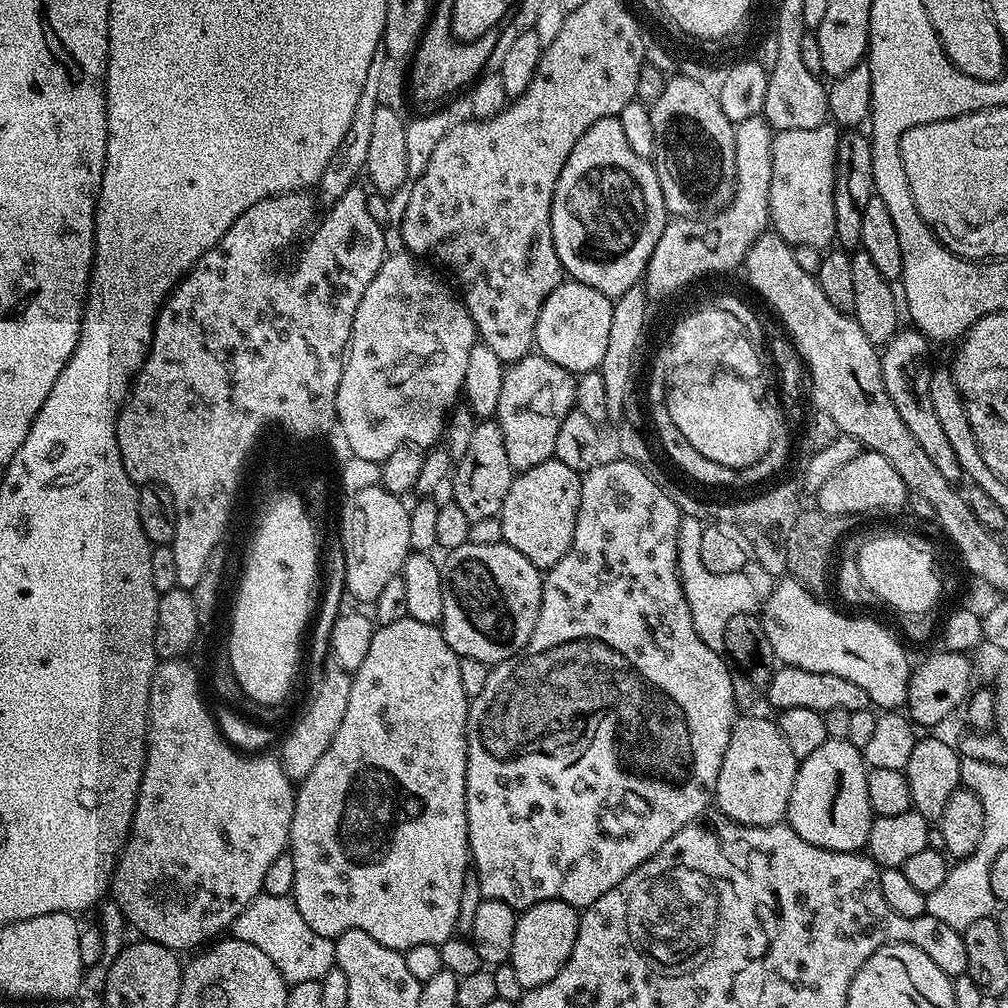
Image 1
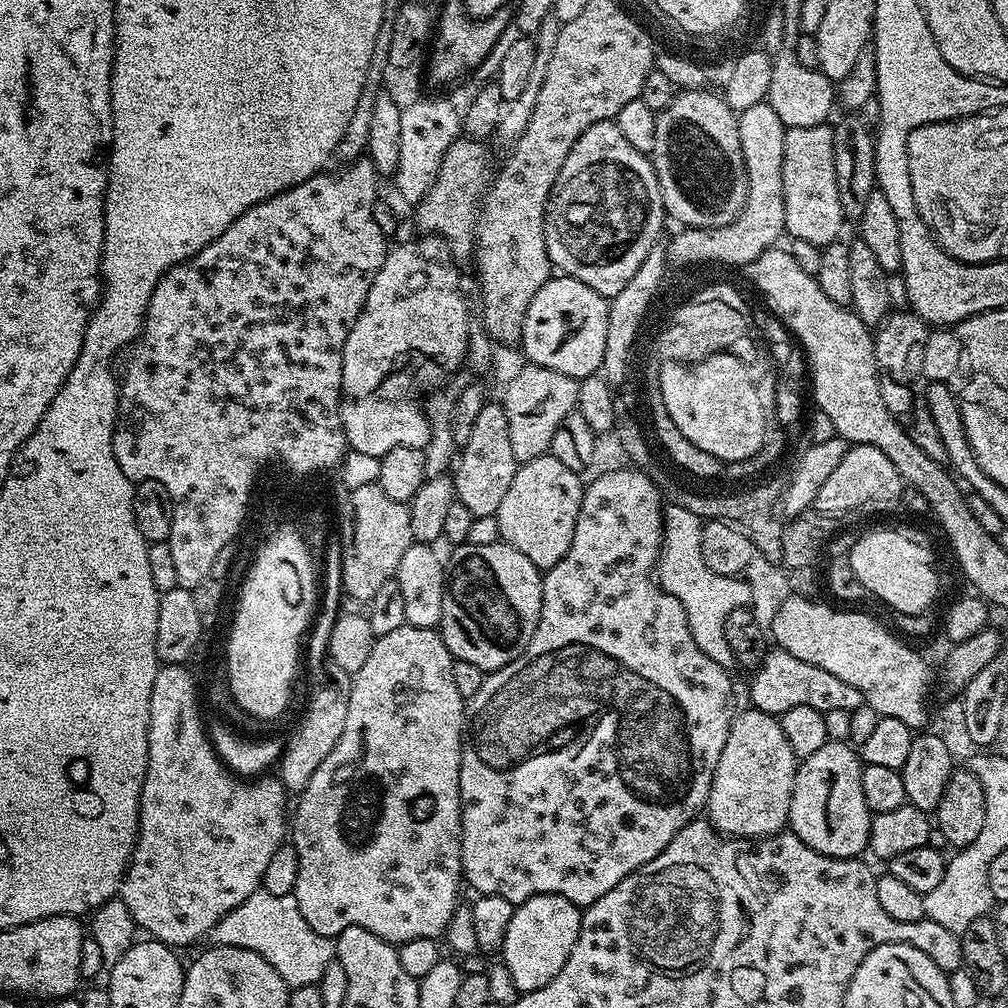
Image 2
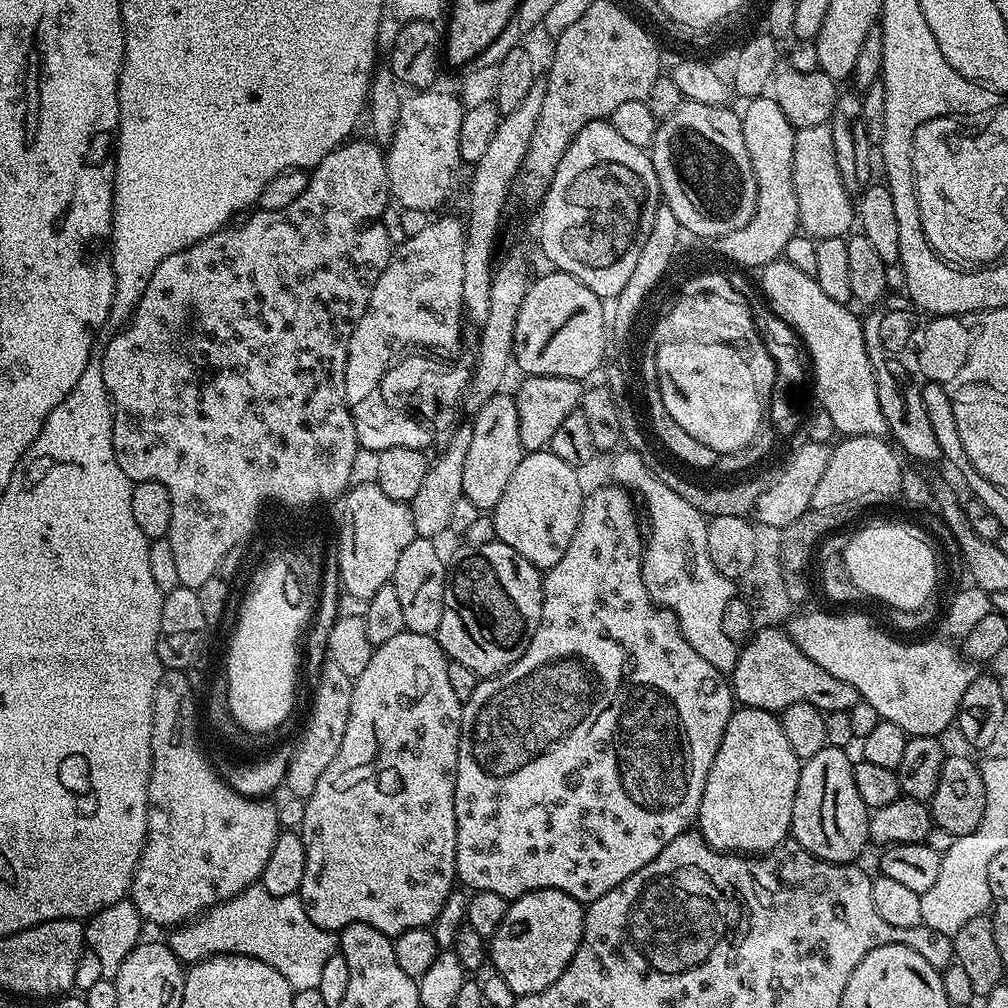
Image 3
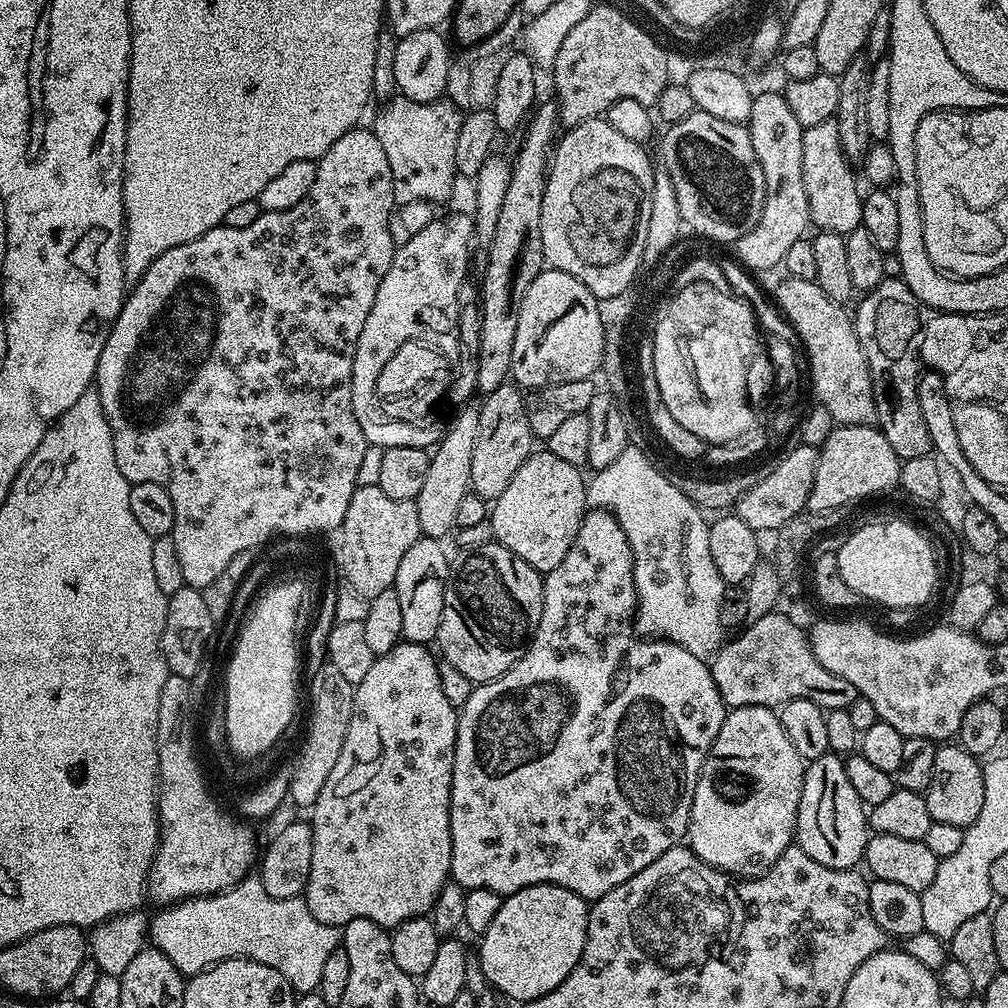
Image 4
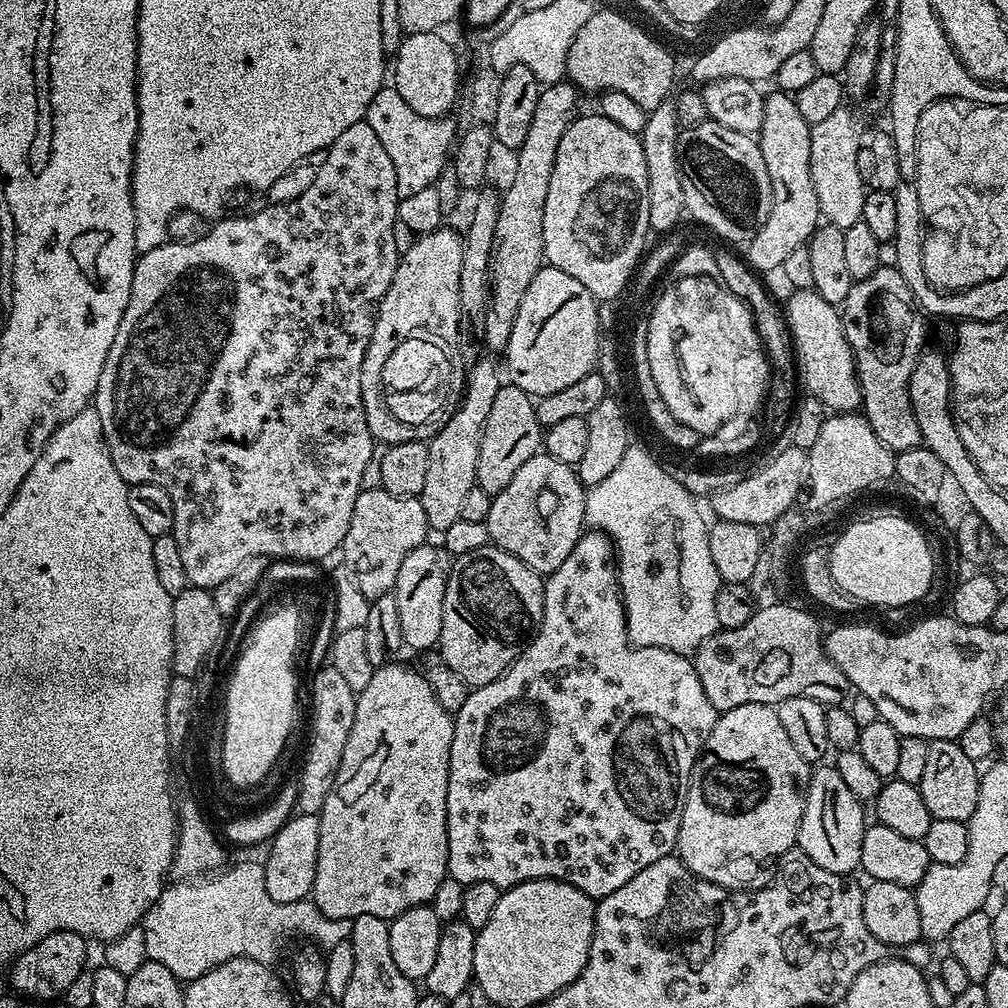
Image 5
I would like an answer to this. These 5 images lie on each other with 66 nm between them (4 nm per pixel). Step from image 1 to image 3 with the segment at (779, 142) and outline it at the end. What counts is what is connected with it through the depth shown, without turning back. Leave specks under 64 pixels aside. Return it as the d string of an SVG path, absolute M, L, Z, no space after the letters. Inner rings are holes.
M828 124L797 131L794 142L794 194L798 198L800 228L816 240L847 237L854 228L854 200L842 186L838 174L838 158L834 158L834 138Z

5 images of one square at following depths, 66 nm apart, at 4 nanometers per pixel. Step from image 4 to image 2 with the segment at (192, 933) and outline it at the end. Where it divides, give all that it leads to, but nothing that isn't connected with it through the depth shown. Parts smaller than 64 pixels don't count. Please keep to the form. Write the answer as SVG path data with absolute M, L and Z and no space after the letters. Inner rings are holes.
M263 890L250 894L242 906L234 906L230 914L223 916L212 927L210 940L213 945L254 950L258 958L266 958L266 962L278 970L278 978L282 978L289 989L319 984L322 974L326 974L326 966L336 959L333 937L318 934L318 930L307 924L306 918L302 918L302 910L298 910L295 895L279 896Z

